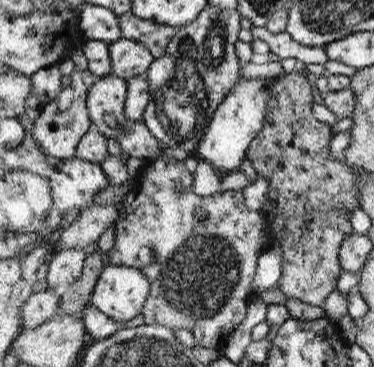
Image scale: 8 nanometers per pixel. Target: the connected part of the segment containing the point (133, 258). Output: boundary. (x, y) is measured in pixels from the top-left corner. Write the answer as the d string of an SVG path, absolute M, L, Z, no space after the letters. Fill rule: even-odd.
M165 153L144 171L142 178L127 194L120 217L114 225L116 245L108 253L108 263L114 266L136 266L146 272L152 281L152 296L144 316L146 324L165 325L174 329L190 329L201 346L225 348L231 335L247 317L248 297L256 277L256 263L266 249L266 219L260 210L247 207L242 190L220 192L202 197L194 191L194 178L185 160ZM196 209L204 209L208 218L196 218Z

